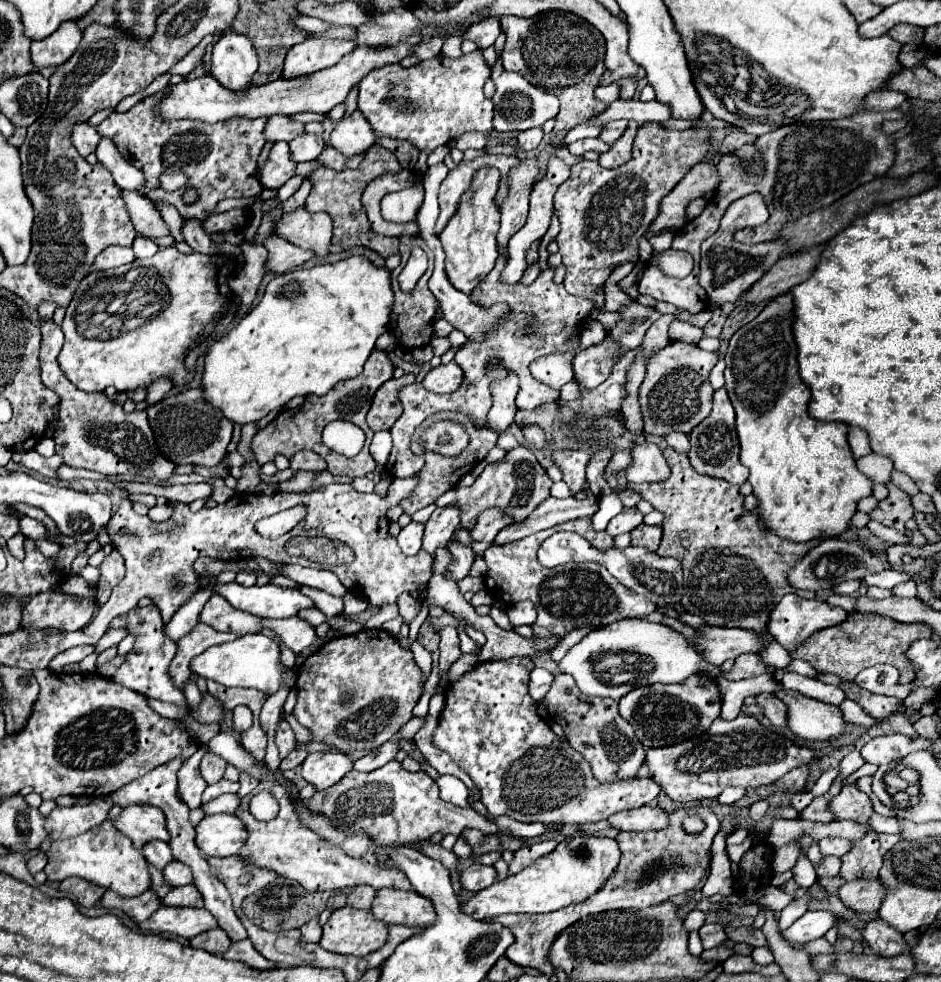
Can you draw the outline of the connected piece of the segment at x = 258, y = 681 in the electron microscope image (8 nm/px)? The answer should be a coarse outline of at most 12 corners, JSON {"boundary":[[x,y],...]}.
{"boundary":[[262,633],[206,649],[190,671],[276,693],[294,673]]}

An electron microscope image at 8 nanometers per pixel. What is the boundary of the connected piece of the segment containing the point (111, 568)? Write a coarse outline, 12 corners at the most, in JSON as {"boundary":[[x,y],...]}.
{"boundary":[[118,551],[100,565],[96,603],[104,605],[126,569]]}

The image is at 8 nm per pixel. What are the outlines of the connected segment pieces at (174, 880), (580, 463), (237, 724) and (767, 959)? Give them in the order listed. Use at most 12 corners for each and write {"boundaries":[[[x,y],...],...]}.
{"boundaries":[[[180,861],[168,863],[162,875],[170,887],[192,883],[192,871]],[[554,449],[552,461],[560,467],[572,497],[586,489],[584,469],[588,451]],[[236,707],[232,729],[242,733],[252,725],[252,711]],[[768,947],[754,948],[752,959],[758,965],[774,961]]]}

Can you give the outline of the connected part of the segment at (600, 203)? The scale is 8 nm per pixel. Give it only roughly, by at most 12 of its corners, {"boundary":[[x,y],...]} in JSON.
{"boundary":[[638,129],[632,159],[584,159],[554,209],[568,293],[638,261],[660,201],[702,161],[710,129]]}

